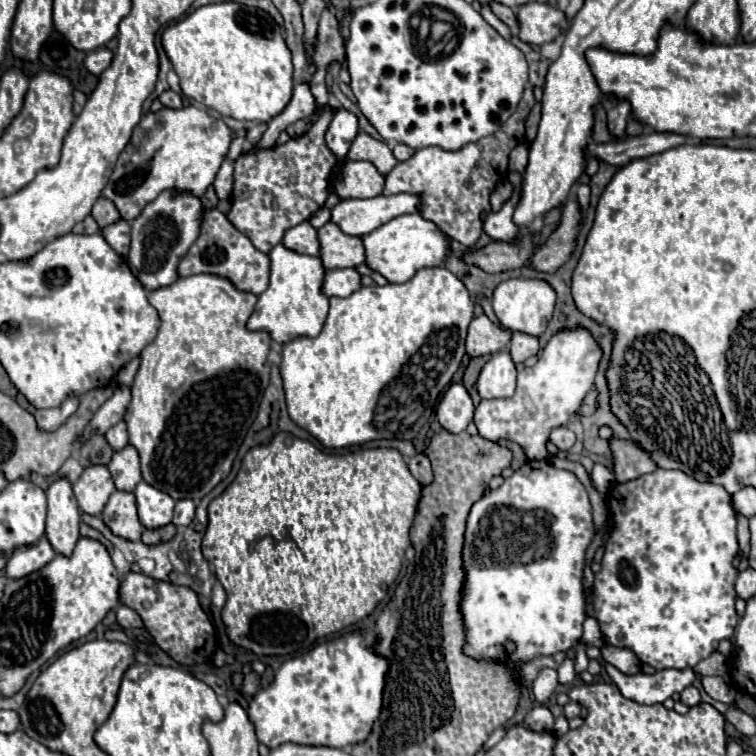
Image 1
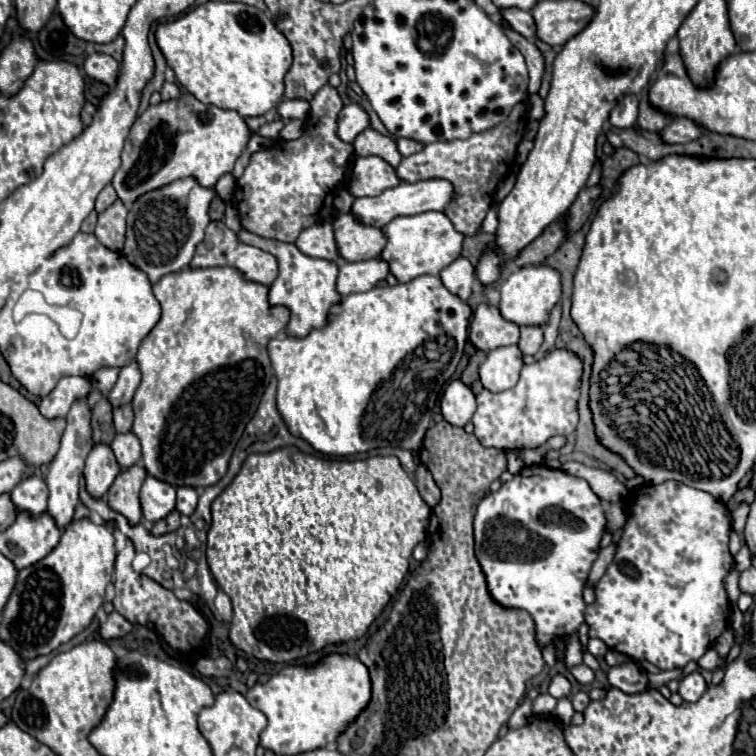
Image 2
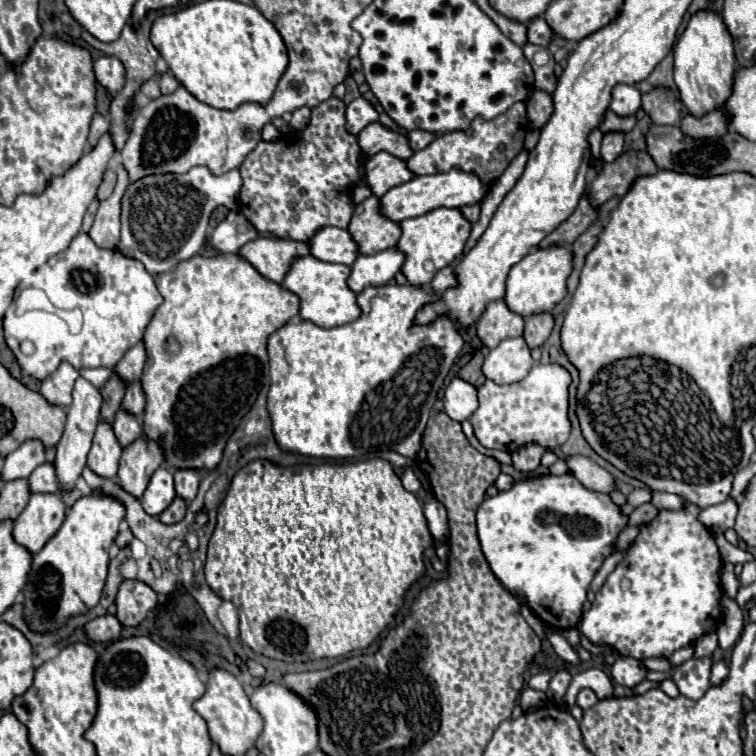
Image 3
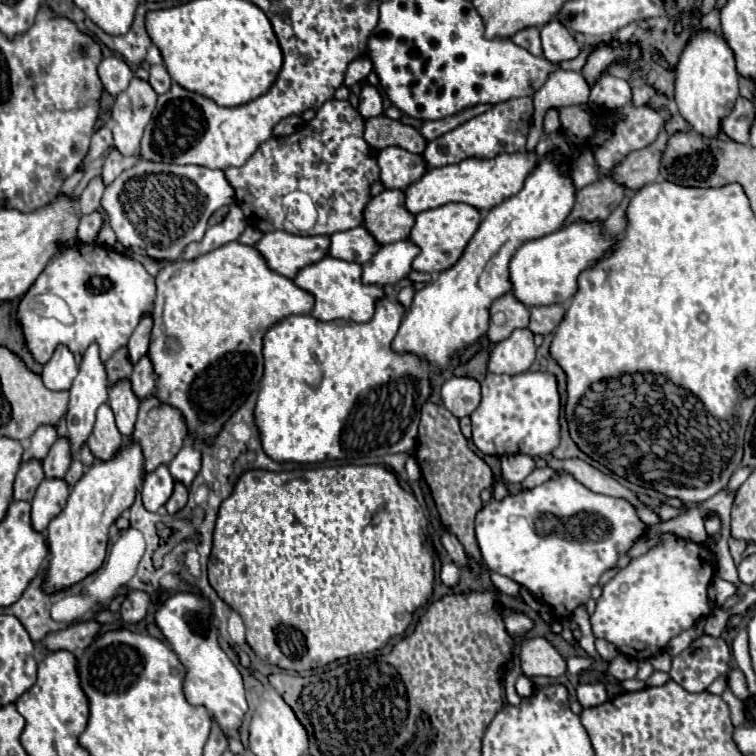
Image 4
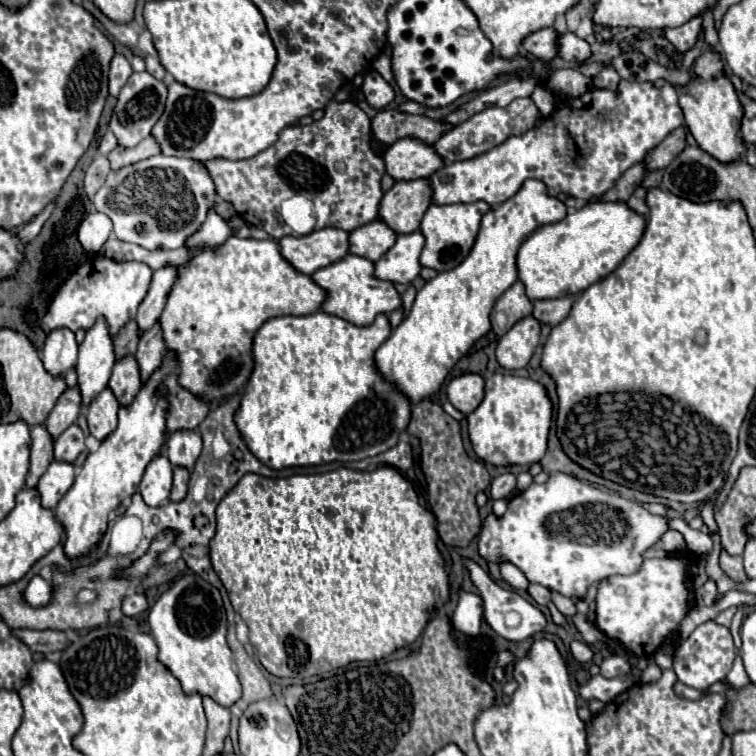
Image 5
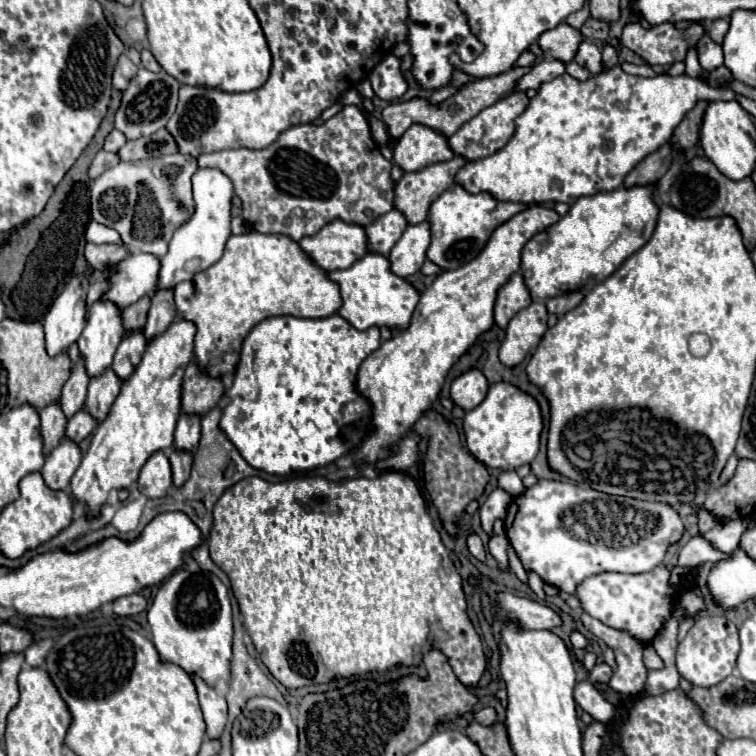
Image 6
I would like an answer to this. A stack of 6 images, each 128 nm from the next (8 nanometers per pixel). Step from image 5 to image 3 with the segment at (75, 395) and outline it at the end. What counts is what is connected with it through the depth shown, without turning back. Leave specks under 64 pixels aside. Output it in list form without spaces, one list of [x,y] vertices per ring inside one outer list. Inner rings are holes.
[[[38,440],[24,442],[16,452],[8,454],[2,468],[2,480],[28,478],[40,464],[44,464],[44,446]]]

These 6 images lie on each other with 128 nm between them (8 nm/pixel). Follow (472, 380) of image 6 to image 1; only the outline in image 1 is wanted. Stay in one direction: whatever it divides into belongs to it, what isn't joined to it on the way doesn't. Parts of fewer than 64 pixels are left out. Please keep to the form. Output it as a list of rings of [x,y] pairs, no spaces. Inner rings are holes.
[[[450,384],[442,402],[438,404],[436,418],[440,426],[452,434],[460,434],[472,422],[474,404],[462,384]]]

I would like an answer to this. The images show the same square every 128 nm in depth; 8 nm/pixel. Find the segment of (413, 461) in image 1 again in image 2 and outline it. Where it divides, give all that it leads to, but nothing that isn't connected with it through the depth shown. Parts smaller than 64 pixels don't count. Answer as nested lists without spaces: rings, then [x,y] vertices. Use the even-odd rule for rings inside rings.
[[[420,464],[414,472],[414,480],[416,480],[416,486],[418,486],[418,492],[420,496],[424,498],[424,502],[428,506],[436,506],[438,500],[440,500],[440,490],[432,478],[432,474],[428,472],[428,468],[424,468],[424,464]]]

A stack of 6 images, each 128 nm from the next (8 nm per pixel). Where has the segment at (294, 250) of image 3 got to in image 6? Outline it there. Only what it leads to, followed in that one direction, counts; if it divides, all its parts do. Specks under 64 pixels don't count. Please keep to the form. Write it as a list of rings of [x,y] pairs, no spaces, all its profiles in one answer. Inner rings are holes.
[[[334,220],[316,236],[300,240],[302,252],[322,270],[348,268],[366,254],[366,234],[362,226]]]

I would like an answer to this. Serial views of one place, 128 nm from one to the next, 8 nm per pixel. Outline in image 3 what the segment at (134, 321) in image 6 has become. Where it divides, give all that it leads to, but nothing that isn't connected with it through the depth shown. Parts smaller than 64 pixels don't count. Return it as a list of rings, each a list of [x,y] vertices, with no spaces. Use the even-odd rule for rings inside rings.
[[[116,374],[108,380],[108,384],[106,384],[104,388],[100,388],[100,394],[102,394],[102,398],[104,398],[100,416],[102,416],[102,420],[104,420],[106,424],[110,424],[110,426],[114,424],[114,416],[116,416],[116,412],[118,412],[118,408],[120,408],[120,402],[122,402],[122,398],[124,398],[124,392],[126,392],[124,382],[122,382]]]

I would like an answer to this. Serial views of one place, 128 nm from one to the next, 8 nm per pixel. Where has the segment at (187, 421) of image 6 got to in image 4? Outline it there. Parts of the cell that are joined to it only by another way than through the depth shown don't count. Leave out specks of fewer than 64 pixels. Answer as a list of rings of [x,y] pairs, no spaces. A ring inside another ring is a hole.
[[[184,444],[174,460],[168,464],[168,470],[174,480],[180,480],[186,488],[190,488],[192,480],[200,472],[200,450],[192,444]]]

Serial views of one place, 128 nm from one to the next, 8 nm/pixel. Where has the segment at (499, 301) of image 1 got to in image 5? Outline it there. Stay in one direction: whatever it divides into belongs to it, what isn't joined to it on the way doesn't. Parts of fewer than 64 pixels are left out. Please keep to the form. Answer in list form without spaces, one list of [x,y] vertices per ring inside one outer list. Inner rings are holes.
[[[590,202],[584,204],[580,210],[568,214],[562,222],[540,226],[518,250],[516,266],[518,266],[518,280],[526,288],[526,296],[534,300],[548,300],[548,298],[574,298],[582,294],[590,284],[608,276],[624,258],[626,254],[638,244],[644,232],[644,218],[632,212],[624,202]]]

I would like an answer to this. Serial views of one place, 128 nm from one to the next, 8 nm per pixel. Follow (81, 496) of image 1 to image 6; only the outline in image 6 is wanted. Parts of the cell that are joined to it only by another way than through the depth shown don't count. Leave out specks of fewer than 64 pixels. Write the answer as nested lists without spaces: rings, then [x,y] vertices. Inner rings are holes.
[[[106,370],[102,376],[90,380],[88,396],[86,396],[86,410],[96,422],[108,416],[116,396],[120,394],[120,386],[122,382],[112,370]]]

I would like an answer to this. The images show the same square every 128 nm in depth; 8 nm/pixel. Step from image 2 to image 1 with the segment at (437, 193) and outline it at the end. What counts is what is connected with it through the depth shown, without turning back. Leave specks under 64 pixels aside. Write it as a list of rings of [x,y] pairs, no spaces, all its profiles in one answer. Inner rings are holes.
[[[394,194],[394,196],[374,196],[366,200],[340,200],[332,208],[332,218],[344,234],[362,236],[388,220],[416,212],[418,196],[414,194]]]

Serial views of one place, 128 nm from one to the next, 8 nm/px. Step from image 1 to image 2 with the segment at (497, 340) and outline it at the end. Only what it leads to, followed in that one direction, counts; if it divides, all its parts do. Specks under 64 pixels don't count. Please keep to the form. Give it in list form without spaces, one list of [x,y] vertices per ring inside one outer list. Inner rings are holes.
[[[480,304],[470,322],[470,342],[482,352],[490,352],[500,346],[516,344],[520,338],[518,326],[500,316],[492,304]]]

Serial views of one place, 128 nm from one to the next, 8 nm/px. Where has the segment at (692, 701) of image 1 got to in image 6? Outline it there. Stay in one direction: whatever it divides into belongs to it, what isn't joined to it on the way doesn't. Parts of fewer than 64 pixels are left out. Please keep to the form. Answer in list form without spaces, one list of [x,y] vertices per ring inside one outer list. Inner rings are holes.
[[[706,614],[696,620],[696,624],[688,630],[686,638],[680,642],[676,652],[676,668],[680,676],[694,686],[714,686],[734,672],[738,650],[738,628],[726,616]]]

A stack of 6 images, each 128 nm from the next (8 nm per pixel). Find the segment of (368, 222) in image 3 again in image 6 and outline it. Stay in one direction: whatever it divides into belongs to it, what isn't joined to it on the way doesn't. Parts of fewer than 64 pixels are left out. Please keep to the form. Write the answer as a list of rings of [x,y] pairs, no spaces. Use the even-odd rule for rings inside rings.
[[[454,156],[448,162],[426,166],[420,172],[404,174],[394,186],[394,208],[402,212],[408,224],[420,224],[428,218],[430,204],[452,186],[454,174],[466,160]]]

